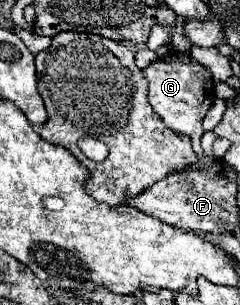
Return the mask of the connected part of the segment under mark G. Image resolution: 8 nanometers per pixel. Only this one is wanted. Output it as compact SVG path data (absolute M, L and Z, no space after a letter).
M170 51L168 55L156 59L148 67L144 67L142 73L146 75L146 79L150 83L148 99L150 99L152 109L162 117L162 121L166 125L172 125L178 133L184 133L192 139L194 151L200 157L200 161L196 165L192 165L192 169L200 169L204 163L204 153L200 147L200 137L204 133L202 119L214 103L212 73L204 65L200 65L190 53L176 53L176 51Z

